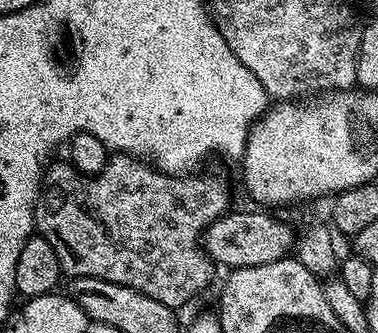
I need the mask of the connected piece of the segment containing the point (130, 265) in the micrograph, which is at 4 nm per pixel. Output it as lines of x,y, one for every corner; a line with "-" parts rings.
126,154
112,155
104,168
95,175
87,175
79,172
70,162
53,164
43,174
43,182
39,189
39,201
35,204
35,226
38,235
44,236
49,242
49,246
53,246
53,250
57,250
60,269
68,277
88,276
89,278
101,278
105,282
117,282
121,286
129,286
141,294
149,294
149,298
157,298
157,302
161,302
173,310
179,310
182,304
189,303
210,282
213,261
207,257
207,251
202,248
201,241
203,231
217,218
224,216
232,207
231,188
227,185
225,177
195,176
199,174
170,176
169,173
160,172
158,168
148,164
146,159
136,158

